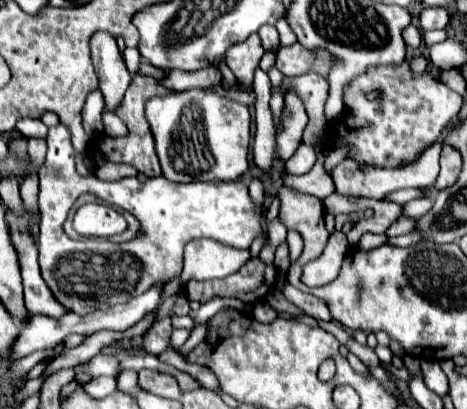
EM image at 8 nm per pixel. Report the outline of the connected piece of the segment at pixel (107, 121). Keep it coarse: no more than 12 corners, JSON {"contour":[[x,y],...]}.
{"contour":[[103,113],[105,133],[127,135],[127,125],[115,113]]}

